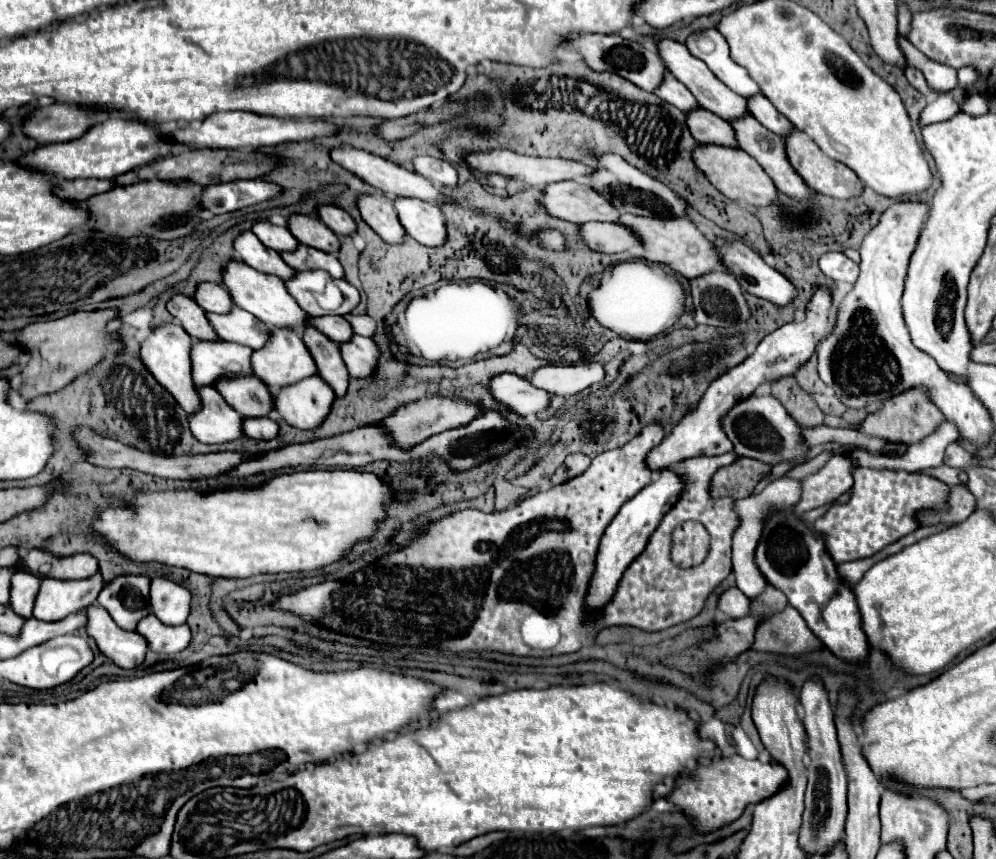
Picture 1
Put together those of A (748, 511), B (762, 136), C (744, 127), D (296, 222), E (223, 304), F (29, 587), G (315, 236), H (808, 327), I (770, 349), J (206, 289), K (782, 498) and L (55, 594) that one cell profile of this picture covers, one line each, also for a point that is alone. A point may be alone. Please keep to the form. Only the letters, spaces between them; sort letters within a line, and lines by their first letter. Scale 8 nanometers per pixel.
A K
B C
D G
E J
F
H I
L

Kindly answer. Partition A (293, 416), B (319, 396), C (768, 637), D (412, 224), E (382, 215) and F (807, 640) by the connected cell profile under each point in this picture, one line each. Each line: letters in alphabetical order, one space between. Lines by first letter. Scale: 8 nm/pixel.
A B
C F
D
E

